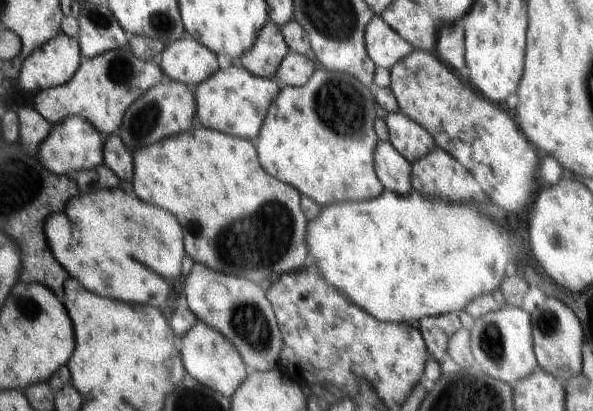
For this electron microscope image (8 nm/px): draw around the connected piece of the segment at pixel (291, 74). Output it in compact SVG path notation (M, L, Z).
M289 51L280 62L275 80L279 84L300 87L309 82L309 78L315 72L315 64L306 56Z

